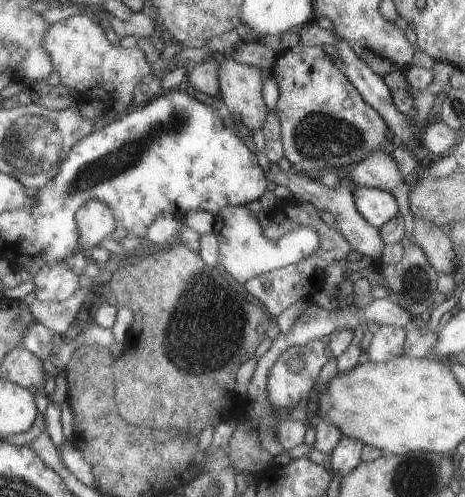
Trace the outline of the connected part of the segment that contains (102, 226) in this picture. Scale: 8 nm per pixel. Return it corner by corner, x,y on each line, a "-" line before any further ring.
98,199
82,207
76,215
76,224
80,237
79,246
87,256
89,251
100,247
101,242
109,239
118,229
113,209

